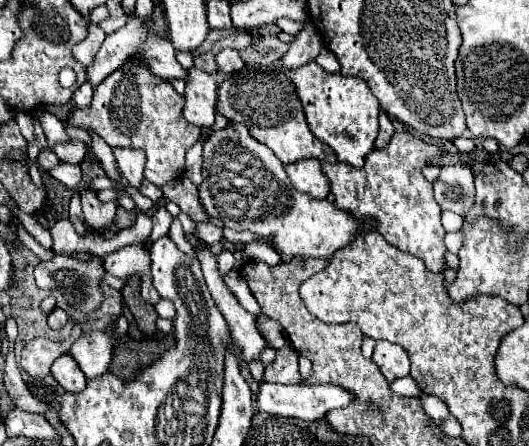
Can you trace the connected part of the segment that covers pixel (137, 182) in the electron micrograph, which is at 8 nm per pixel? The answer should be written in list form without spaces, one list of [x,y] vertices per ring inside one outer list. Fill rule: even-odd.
[[[114,148],[114,158],[120,166],[122,176],[128,180],[132,188],[138,190],[144,180],[144,152],[128,150],[128,148]]]

